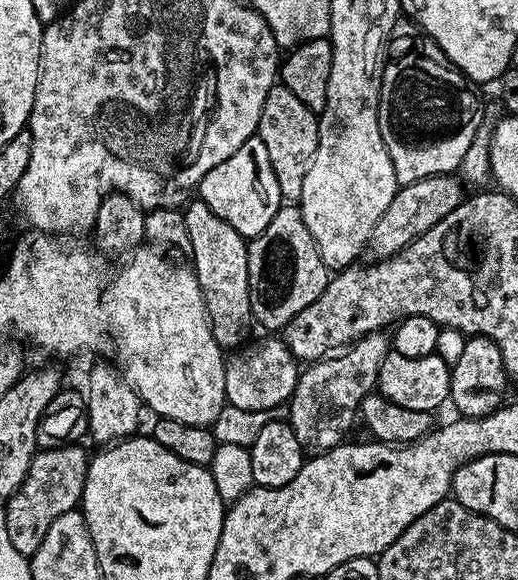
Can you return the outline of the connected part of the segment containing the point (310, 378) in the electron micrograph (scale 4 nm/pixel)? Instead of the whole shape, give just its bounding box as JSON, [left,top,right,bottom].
[287,333,390,455]

